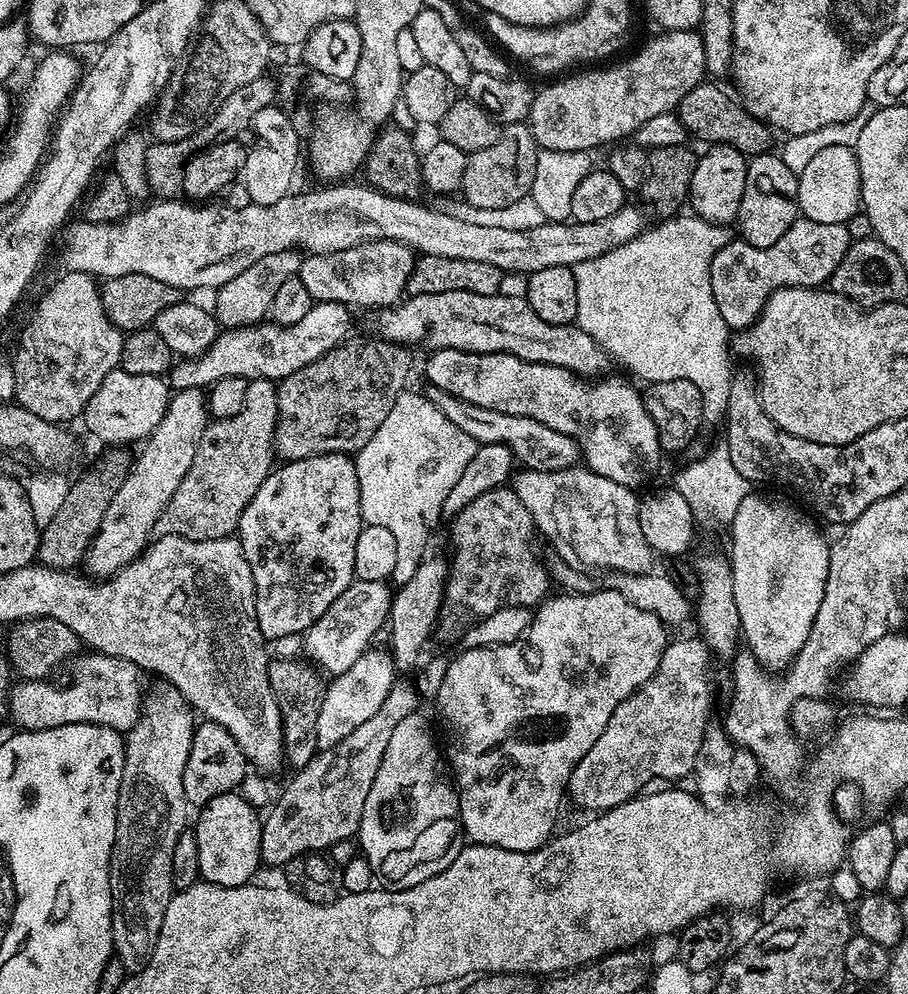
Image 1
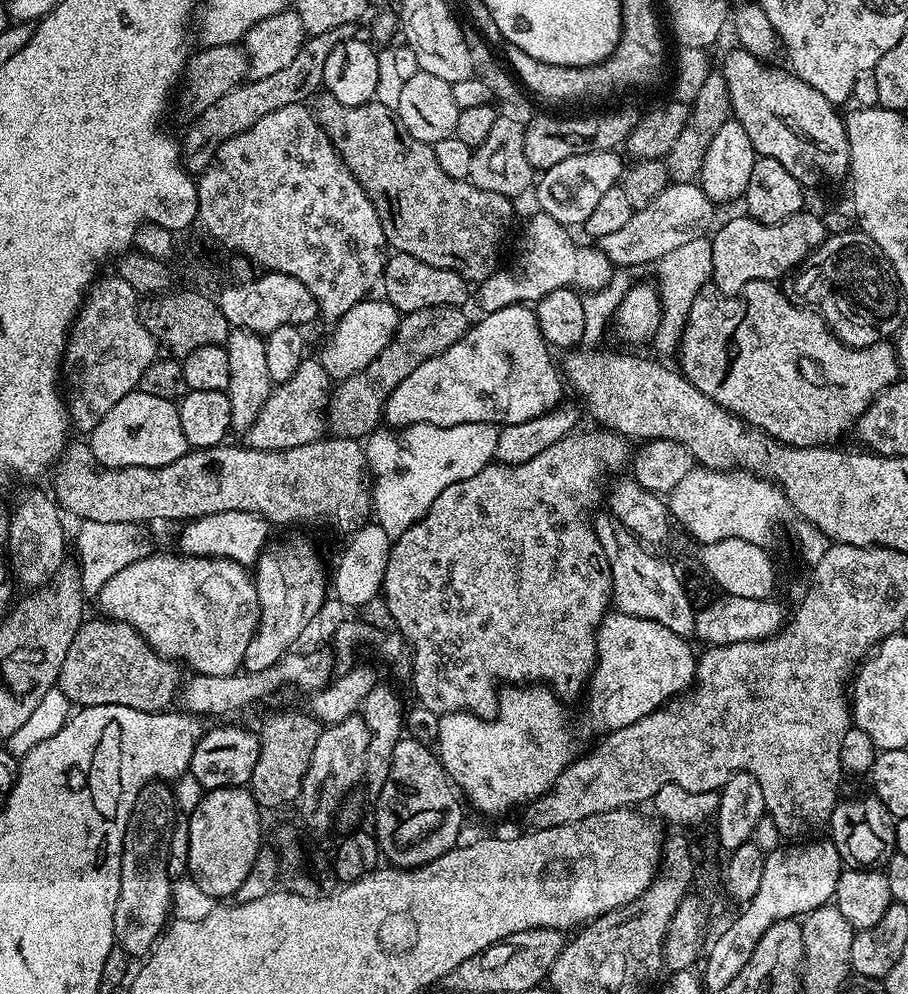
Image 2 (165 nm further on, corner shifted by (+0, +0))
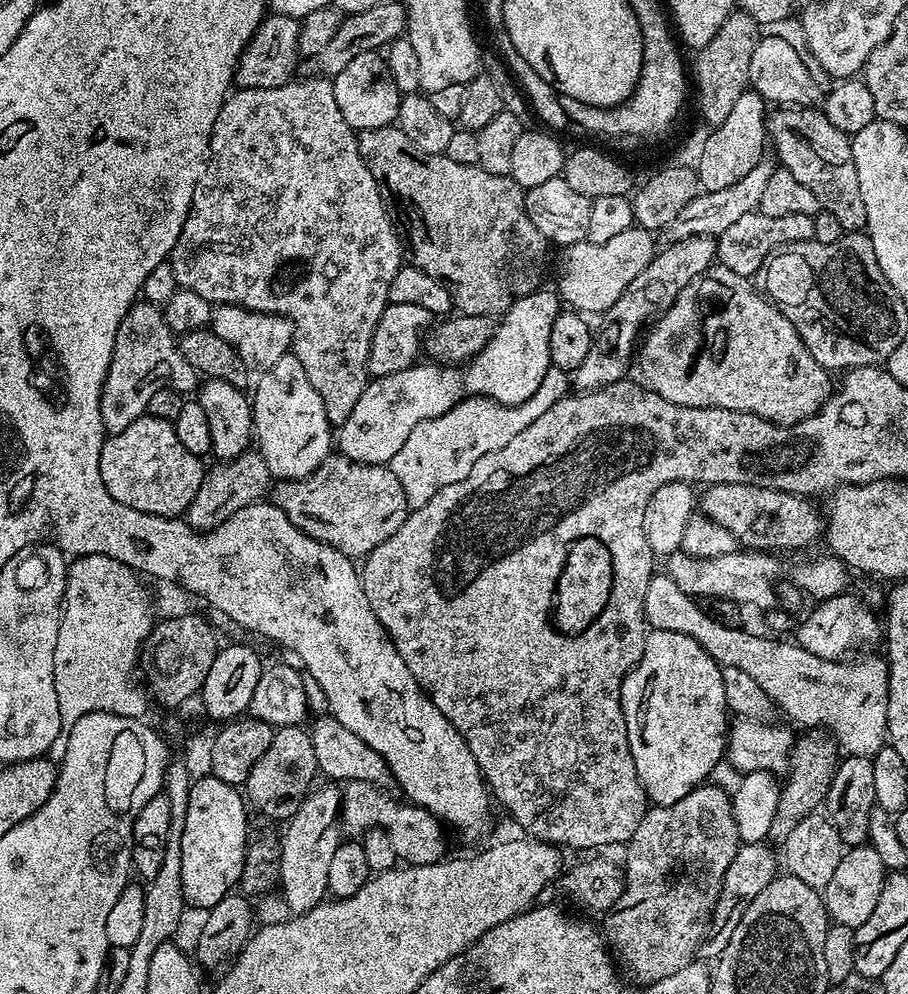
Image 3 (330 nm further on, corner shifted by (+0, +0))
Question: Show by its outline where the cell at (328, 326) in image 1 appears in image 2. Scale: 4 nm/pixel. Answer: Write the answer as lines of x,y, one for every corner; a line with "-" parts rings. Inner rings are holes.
372,299
360,300
340,320
335,321
332,334
321,354
318,354
320,365
326,370
329,379
339,382
345,380
350,374
356,374
359,370
365,369
395,336
401,313
388,300

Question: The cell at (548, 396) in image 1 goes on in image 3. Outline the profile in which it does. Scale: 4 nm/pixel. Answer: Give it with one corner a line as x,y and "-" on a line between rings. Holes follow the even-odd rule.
541,286
526,294
526,298
518,298
518,302
499,317
490,342
463,366
416,362
397,373
369,379
350,418
339,425
339,455
359,464
388,466
418,422
438,418
470,396
486,396
499,404
524,404
526,398
542,386
546,370
552,367
550,329
554,326
554,318
562,311
562,301
555,291
547,292
546,289

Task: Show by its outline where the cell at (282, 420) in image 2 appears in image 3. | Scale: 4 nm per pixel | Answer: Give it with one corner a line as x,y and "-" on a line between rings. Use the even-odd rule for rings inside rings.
329,77
293,78
276,89
237,87
225,98
222,110
214,122
212,141
208,147
208,164
194,186
194,198
184,223
184,232
178,234
178,242
172,251
170,263
179,287
202,294
202,298
206,298
214,306
237,304
243,308
252,308
255,312
277,312
280,316
287,316
294,329
291,355
296,356
298,362
302,362
310,378
310,386
318,390
328,411
328,421
333,426
339,426
346,422
346,418
350,418
350,413
354,411
358,398
362,398
362,390
366,390
370,379
368,359
372,339
383,316
383,310
389,304
390,282
394,282
394,274
398,274
402,266
402,241
384,204
384,192
362,158
357,133
346,122
346,118
342,118
342,110
338,110
338,98
334,98
334,86

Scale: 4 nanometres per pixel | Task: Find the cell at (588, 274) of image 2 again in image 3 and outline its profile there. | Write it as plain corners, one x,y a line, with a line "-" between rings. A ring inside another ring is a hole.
633,226
630,230
622,230
622,234
609,238
606,242
590,242
579,240
577,244
569,244
560,256
560,288
558,295
569,309
581,314
597,312
603,314
608,311
618,298
650,266
650,262
657,254
657,237
647,228

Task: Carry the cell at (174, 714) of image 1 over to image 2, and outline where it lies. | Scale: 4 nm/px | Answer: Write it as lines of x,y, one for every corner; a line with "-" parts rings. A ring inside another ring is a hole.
153,782
138,794
130,810
130,818
122,846
122,874
118,886
118,902
114,906
114,922
110,931
115,947
130,958
147,957
170,916
172,883
166,862
172,826
178,819
176,800
167,783

